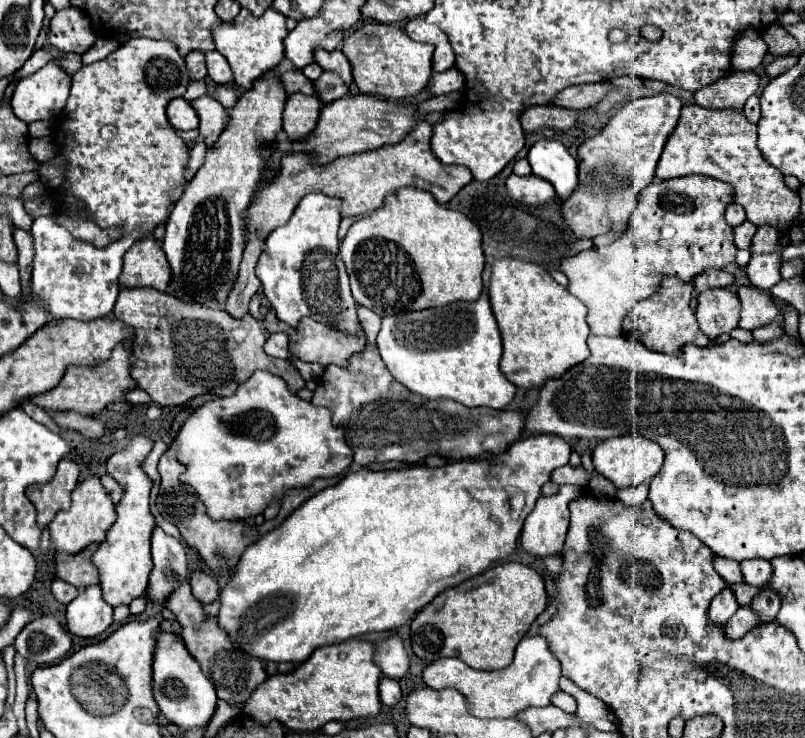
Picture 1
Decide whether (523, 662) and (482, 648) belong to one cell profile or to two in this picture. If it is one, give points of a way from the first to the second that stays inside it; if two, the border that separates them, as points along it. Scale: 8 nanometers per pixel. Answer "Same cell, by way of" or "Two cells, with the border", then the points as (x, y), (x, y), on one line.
Two cells, with the border (427, 664), (439, 658), (455, 657), (475, 670), (500, 670), (512, 664), (517, 644), (528, 635)

